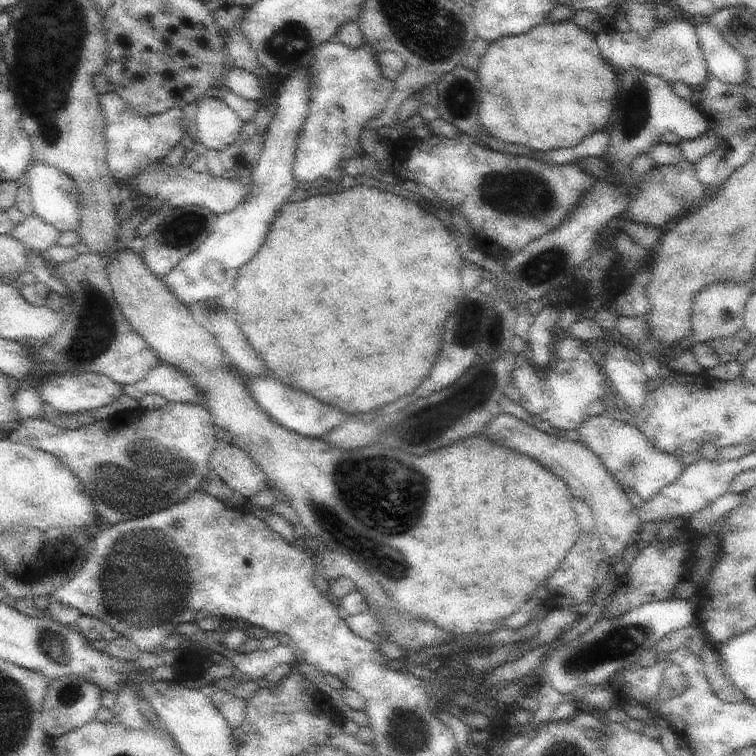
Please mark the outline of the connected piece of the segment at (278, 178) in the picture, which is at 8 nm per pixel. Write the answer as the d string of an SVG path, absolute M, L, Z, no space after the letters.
M310 65L298 68L290 76L290 80L286 78L282 94L278 96L276 116L268 127L258 164L251 176L253 181L249 198L229 213L218 215L208 238L163 278L167 287L185 305L218 299L224 310L232 314L233 306L238 300L236 280L240 268L250 262L260 250L273 218L276 218L286 201L301 194L301 186L294 176L293 166L300 134L311 107L310 68Z

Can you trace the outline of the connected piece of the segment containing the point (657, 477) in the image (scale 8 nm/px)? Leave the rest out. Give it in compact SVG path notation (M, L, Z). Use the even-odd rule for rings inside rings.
M611 414L590 416L577 428L574 437L600 458L607 472L616 479L624 492L632 490L644 502L649 501L666 485L672 484L683 469L679 458L653 447L636 425L616 420Z

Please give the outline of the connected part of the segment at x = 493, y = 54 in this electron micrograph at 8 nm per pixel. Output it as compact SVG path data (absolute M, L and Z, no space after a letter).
M570 19L544 22L528 32L491 42L477 73L482 83L480 120L485 129L501 142L524 145L547 154L551 150L575 147L596 131L609 131L620 75L602 56L595 35Z

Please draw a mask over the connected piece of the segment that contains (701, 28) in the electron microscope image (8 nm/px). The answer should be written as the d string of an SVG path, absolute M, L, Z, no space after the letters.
M708 18L690 19L697 28L704 56L712 77L731 85L751 84L749 62Z

